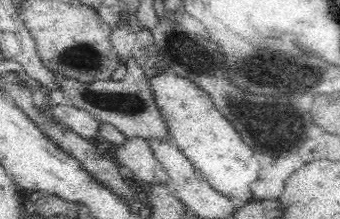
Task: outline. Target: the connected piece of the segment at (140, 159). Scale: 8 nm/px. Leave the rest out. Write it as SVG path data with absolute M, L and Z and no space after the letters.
M145 139L127 141L118 146L114 155L131 180L141 185L152 182L169 182L168 173L149 147Z

